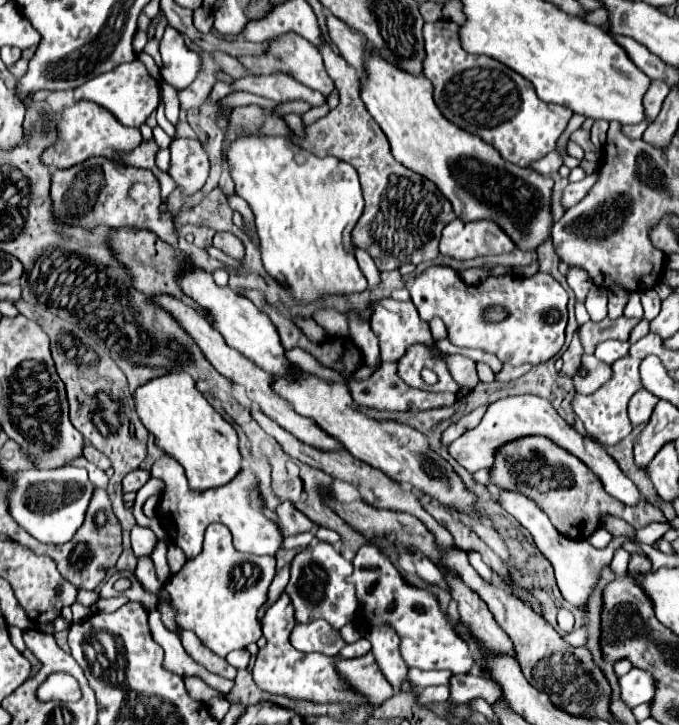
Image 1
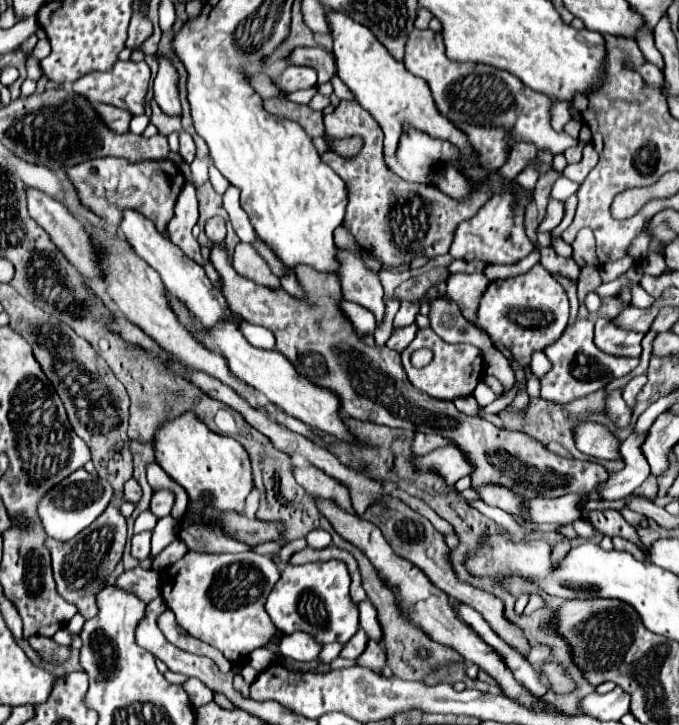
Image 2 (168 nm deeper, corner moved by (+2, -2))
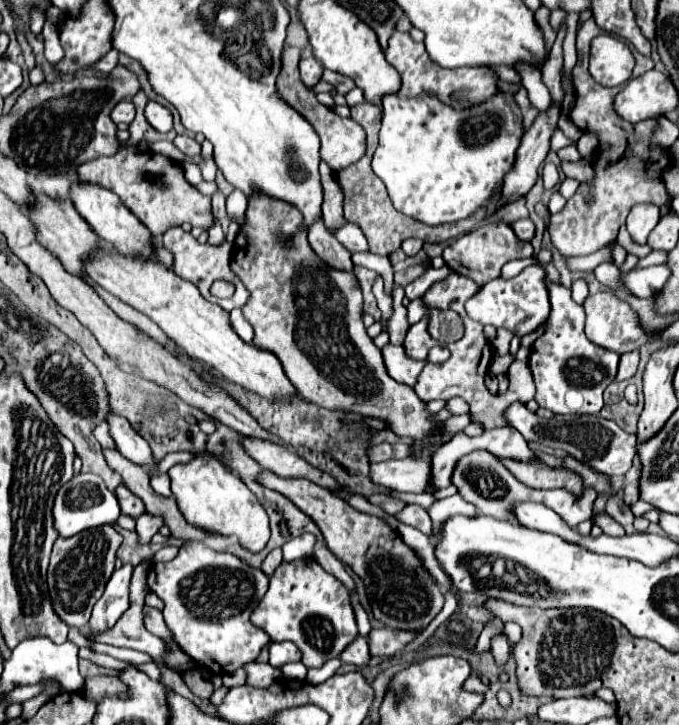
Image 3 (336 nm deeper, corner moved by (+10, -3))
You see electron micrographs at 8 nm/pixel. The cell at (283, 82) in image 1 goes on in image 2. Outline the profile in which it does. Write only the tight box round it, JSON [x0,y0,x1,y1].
[274,65,316,93]

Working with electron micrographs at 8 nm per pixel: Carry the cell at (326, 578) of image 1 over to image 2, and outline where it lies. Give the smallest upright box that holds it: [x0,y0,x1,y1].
[266,561,358,645]

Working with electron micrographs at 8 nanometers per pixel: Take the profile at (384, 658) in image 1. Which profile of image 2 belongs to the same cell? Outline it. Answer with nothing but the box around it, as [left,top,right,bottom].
[358,601,382,643]

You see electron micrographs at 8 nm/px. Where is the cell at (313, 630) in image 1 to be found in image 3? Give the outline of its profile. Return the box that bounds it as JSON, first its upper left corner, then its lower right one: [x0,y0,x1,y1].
[270,642,302,668]

